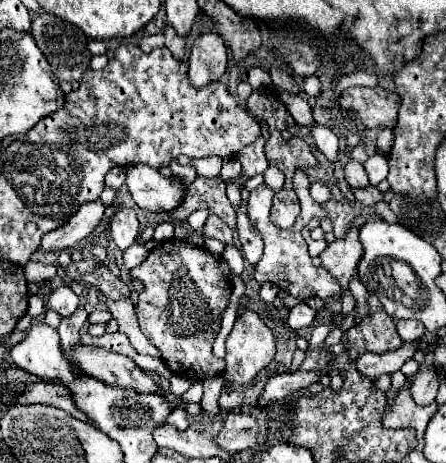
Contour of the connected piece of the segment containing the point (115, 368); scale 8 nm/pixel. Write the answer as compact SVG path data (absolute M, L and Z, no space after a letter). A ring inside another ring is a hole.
M77 344L71 348L71 362L85 374L91 374L107 384L133 388L137 392L163 394L157 382L149 374L145 374L129 356L115 354L97 346Z

